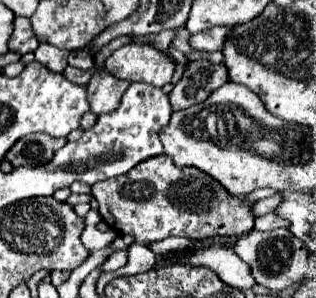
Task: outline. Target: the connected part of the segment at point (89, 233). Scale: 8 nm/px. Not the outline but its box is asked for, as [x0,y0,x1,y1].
[82,209,116,255]

